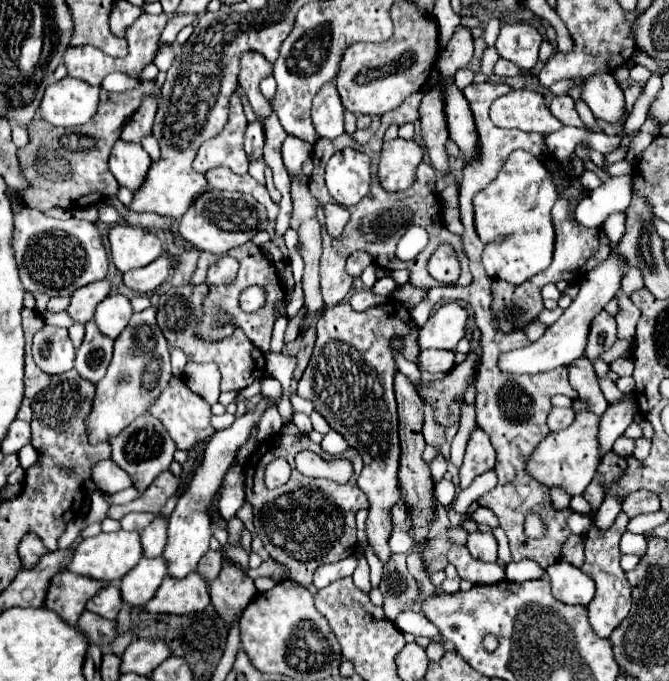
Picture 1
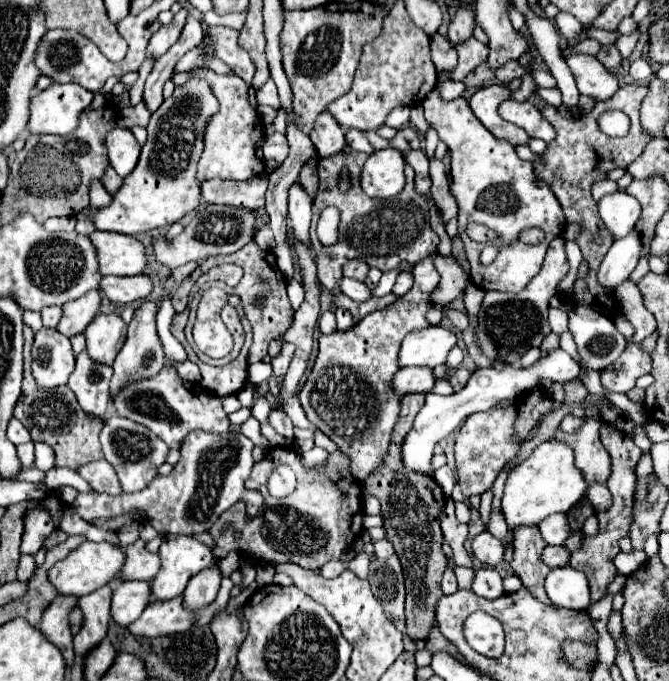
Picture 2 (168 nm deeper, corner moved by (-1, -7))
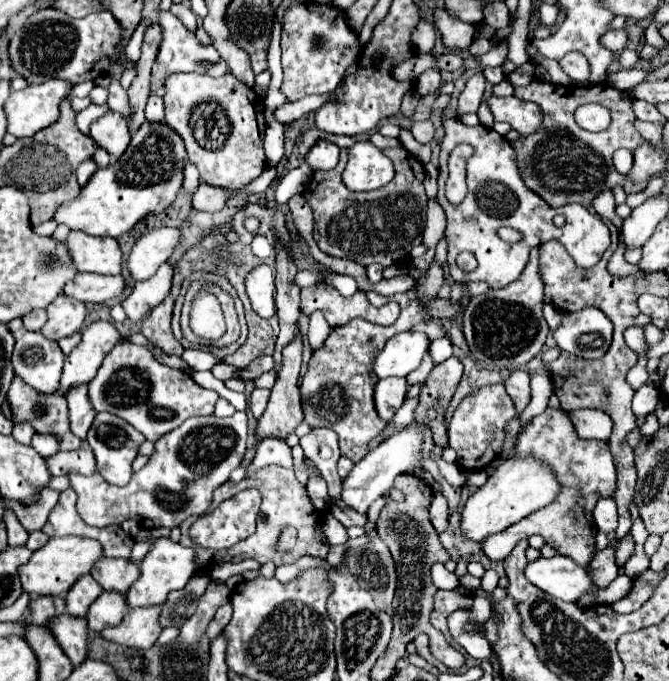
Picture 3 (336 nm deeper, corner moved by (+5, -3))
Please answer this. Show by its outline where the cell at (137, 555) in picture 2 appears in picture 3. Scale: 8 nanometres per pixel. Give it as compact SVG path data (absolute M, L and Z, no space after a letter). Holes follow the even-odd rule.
M103 557L95 563L91 577L101 583L105 591L121 591L125 593L137 579L141 571L139 565L131 559L119 559L119 557Z

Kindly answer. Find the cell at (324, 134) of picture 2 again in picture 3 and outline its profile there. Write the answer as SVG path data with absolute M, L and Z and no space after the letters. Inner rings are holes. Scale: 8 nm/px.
M319 139L311 147L311 151L307 153L305 161L315 171L319 171L319 169L323 169L323 171L333 169L337 165L337 161L339 161L339 147L335 143L331 143L331 141L327 141L327 139Z

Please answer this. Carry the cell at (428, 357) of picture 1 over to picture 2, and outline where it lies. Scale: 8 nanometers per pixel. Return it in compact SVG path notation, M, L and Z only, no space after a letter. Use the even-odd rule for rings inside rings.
M403 367L397 371L393 379L395 395L399 397L407 393L417 393L417 391L429 391L433 383L435 383L433 373L427 367Z

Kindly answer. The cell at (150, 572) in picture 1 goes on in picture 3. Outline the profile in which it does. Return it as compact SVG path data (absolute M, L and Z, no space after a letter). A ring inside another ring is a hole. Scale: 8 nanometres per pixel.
M103 591L97 597L97 603L89 607L89 615L87 615L89 629L103 631L105 627L121 623L127 609L129 605L125 601L125 595L121 595L119 591Z

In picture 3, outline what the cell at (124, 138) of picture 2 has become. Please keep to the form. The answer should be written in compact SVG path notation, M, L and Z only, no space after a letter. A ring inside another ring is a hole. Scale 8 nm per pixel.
M109 111L101 119L97 119L97 121L91 123L91 137L111 157L119 159L125 153L125 147L129 145L131 133L129 133L125 117L119 115L119 113L115 113L115 111Z

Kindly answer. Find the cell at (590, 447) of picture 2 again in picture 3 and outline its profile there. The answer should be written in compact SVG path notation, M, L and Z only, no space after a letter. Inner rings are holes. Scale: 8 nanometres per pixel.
M547 407L541 415L537 415L525 427L523 435L517 441L517 457L525 457L529 453L553 465L553 471L563 483L561 495L557 495L557 499L549 507L543 507L541 511L535 511L533 515L529 515L529 519L521 519L521 523L515 523L513 527L507 527L505 531L495 533L493 537L487 537L481 543L481 549L491 561L501 561L509 555L509 551L521 539L537 533L537 535L543 535L545 541L553 545L559 555L567 555L575 563L585 565L595 551L597 531L595 531L595 521L593 521L593 507L599 497L613 495L617 487L609 445L607 441L599 441L599 439L577 437L577 433L573 431L569 423L567 413Z

